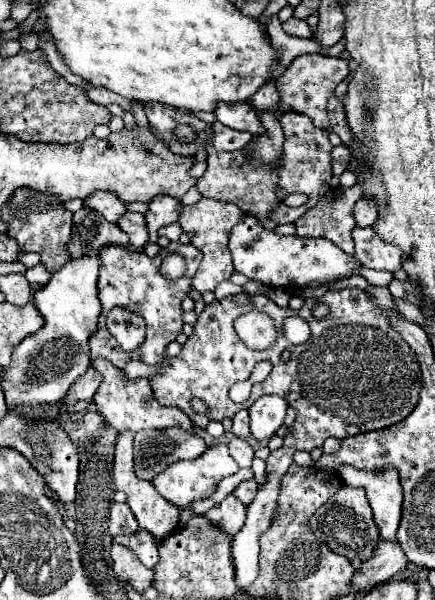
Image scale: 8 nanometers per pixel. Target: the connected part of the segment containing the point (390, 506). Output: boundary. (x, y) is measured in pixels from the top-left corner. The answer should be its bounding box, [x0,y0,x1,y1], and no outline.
[339,466,403,540]

